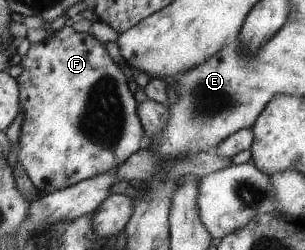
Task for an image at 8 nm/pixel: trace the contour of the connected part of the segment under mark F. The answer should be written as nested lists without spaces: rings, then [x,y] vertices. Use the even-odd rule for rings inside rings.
[[[63,26],[58,30],[54,30],[52,35],[45,37],[43,41],[31,43],[31,45],[29,44],[25,57],[21,58],[18,65],[19,69],[21,69],[21,73],[19,73],[19,77],[16,78],[16,83],[19,85],[19,96],[23,115],[20,124],[20,150],[17,151],[17,163],[23,166],[28,179],[34,185],[38,195],[42,196],[52,191],[65,189],[78,181],[89,179],[89,177],[95,177],[95,175],[99,175],[99,173],[105,173],[105,171],[115,169],[118,165],[121,165],[129,155],[141,148],[140,139],[142,138],[143,128],[139,117],[137,117],[138,97],[134,96],[127,88],[127,82],[121,72],[119,64],[111,60],[109,53],[107,53],[105,49],[105,45],[98,39],[95,39],[91,34],[78,32],[74,30],[72,26]]]

